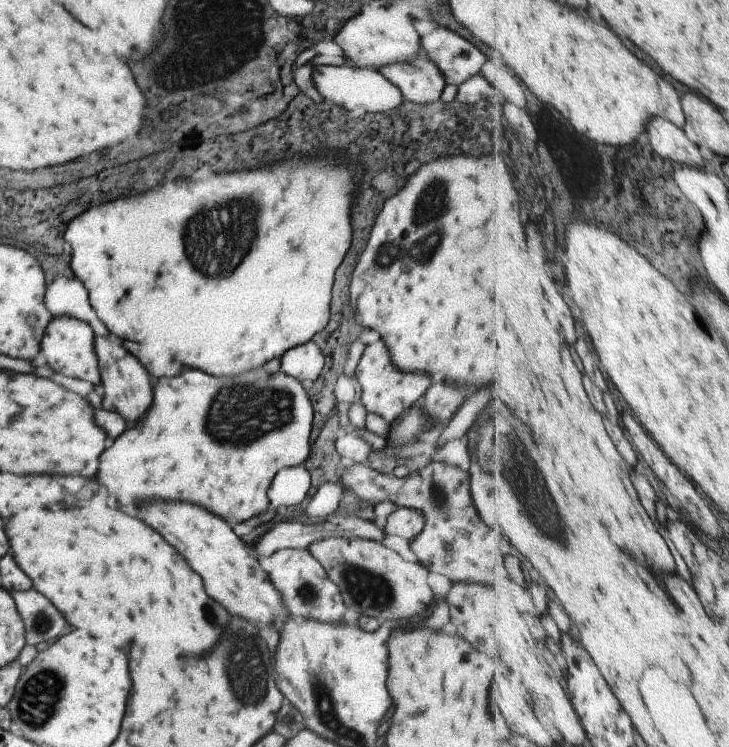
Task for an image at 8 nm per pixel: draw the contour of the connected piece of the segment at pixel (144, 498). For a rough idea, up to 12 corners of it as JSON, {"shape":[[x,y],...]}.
{"shape":[[160,378],[102,452],[126,514],[246,522],[310,454],[300,380]]}

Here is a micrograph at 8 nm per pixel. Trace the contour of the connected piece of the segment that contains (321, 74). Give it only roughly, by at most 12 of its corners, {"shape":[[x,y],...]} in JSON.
{"shape":[[318,65],[314,86],[348,112],[387,113],[400,88],[380,71]]}

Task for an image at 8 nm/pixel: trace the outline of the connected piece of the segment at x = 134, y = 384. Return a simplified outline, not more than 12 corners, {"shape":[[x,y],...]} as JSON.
{"shape":[[94,338],[106,410],[136,422],[150,376],[120,344]]}

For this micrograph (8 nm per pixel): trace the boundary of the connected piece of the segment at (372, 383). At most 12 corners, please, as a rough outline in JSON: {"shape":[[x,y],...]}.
{"shape":[[384,340],[355,369],[367,412],[394,422],[430,382],[400,370]]}

